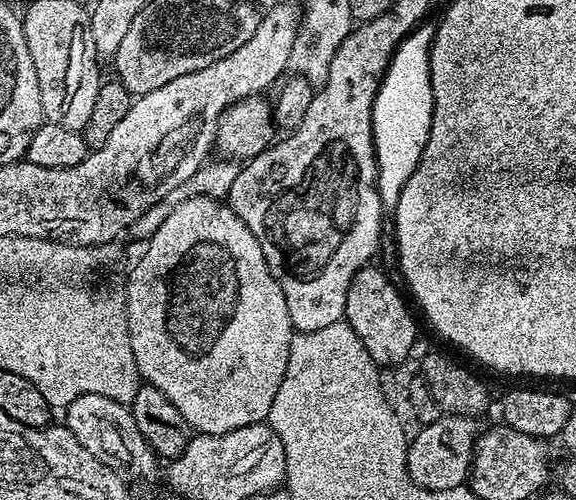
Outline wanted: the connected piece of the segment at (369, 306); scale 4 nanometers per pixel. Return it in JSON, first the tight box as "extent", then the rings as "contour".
{"extent":[345,266,419,366],"contour":[[[374,266],[360,268],[347,290],[345,321],[355,330],[359,342],[378,366],[404,364],[409,360],[411,344],[419,336],[417,324],[401,297],[401,292]]]}

